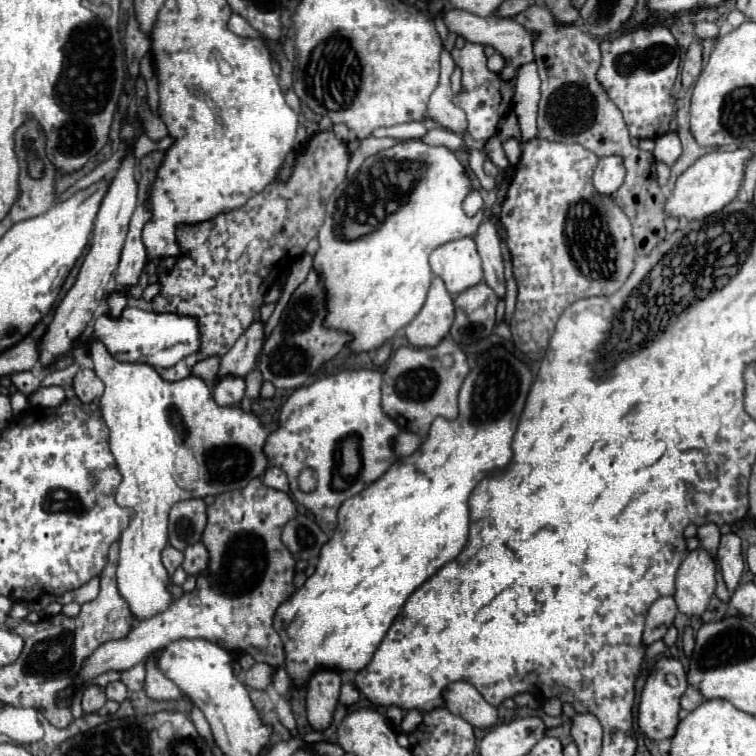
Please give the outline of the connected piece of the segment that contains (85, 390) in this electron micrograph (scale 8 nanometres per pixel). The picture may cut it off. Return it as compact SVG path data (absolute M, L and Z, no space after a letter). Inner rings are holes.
M80 370L76 376L74 376L74 392L76 396L90 404L94 400L98 400L104 392L104 384L102 380L94 374L94 370Z

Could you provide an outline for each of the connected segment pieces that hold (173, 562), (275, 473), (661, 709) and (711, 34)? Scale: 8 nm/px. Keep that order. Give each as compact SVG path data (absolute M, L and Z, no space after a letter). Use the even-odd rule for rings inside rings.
M166 546L164 550L162 550L162 564L164 564L164 568L168 570L168 574L172 576L174 574L174 570L182 564L182 552L180 550L176 550L174 546Z
M268 468L268 470L264 472L262 480L264 480L264 484L270 486L270 488L278 488L280 492L286 492L286 494L290 492L290 488L288 488L288 478L286 478L286 474L284 474L280 468Z
M664 657L660 659L648 674L648 680L644 684L642 690L642 698L640 698L640 708L638 708L638 724L640 730L650 738L650 740L664 740L664 738L672 738L676 732L676 726L680 722L680 696L684 694L684 690L688 688L686 678L686 670L682 663L675 658ZM673 674L677 677L678 688L670 688L666 684L666 676Z
M696 22L694 24L694 34L696 38L704 40L704 38L716 38L720 34L720 28L712 22Z

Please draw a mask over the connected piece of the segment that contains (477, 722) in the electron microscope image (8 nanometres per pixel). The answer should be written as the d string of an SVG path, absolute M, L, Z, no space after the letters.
M454 682L448 686L446 708L470 722L474 728L492 728L498 722L498 712L492 704L488 704L482 694L468 682Z

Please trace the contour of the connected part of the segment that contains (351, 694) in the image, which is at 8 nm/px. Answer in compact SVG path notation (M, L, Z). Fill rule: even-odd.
M352 682L342 684L342 690L340 690L340 704L342 706L352 706L358 700L358 696L360 696L360 692L356 690L356 686Z

